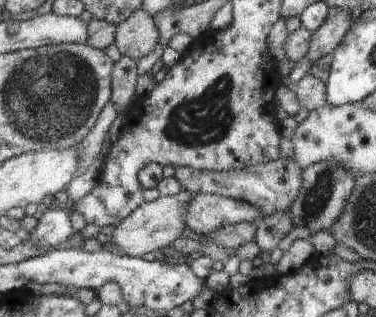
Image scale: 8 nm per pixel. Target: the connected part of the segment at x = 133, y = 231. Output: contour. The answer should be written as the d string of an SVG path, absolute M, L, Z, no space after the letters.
M181 190L178 194L172 196L159 196L152 202L141 202L136 211L116 225L111 236L102 238L102 248L104 243L111 243L116 248L113 254L140 258L143 254L153 253L156 249L170 246L186 228L183 216L189 200L192 200L193 196L191 192Z

